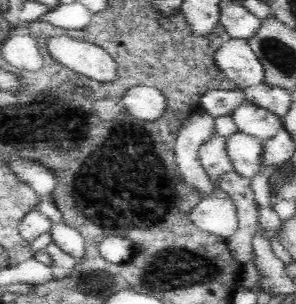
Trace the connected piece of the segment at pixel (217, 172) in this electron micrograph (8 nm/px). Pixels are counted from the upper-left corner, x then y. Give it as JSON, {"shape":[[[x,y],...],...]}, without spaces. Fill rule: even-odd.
{"shape":[[[217,134],[212,140],[209,140],[201,150],[199,150],[201,164],[206,170],[209,180],[212,182],[214,188],[218,188],[220,192],[224,192],[221,189],[221,178],[227,174],[227,172],[235,172],[233,167],[233,160],[229,157],[226,147],[226,139]]]}

